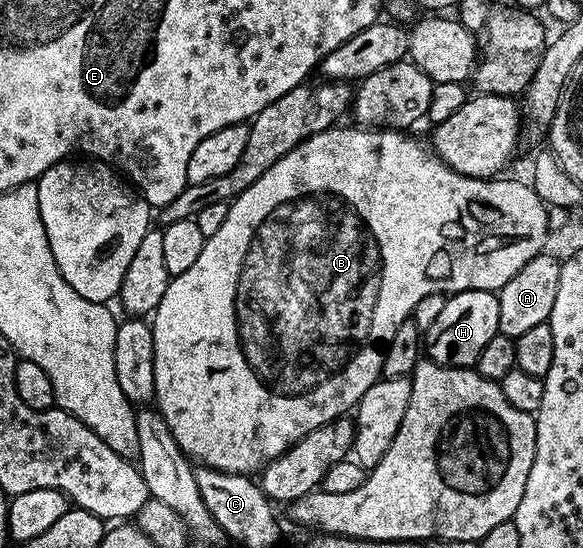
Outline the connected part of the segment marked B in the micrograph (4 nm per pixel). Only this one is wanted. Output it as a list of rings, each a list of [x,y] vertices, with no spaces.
[[[342,128],[312,135],[288,151],[280,163],[272,163],[252,187],[233,198],[229,202],[228,219],[224,219],[220,231],[206,238],[204,251],[200,251],[196,263],[188,267],[186,276],[171,280],[164,291],[164,299],[160,299],[152,314],[156,408],[164,423],[168,423],[168,431],[172,431],[182,452],[199,466],[225,473],[257,474],[269,461],[284,455],[284,451],[304,439],[308,431],[316,431],[316,427],[349,414],[357,406],[364,391],[379,380],[382,354],[392,335],[396,335],[396,327],[411,320],[411,313],[420,299],[437,293],[453,295],[473,289],[500,290],[524,263],[528,263],[528,259],[543,252],[545,245],[542,244],[548,234],[548,209],[527,182],[525,185],[522,181],[460,175],[445,165],[427,142],[425,145],[396,129]]]

